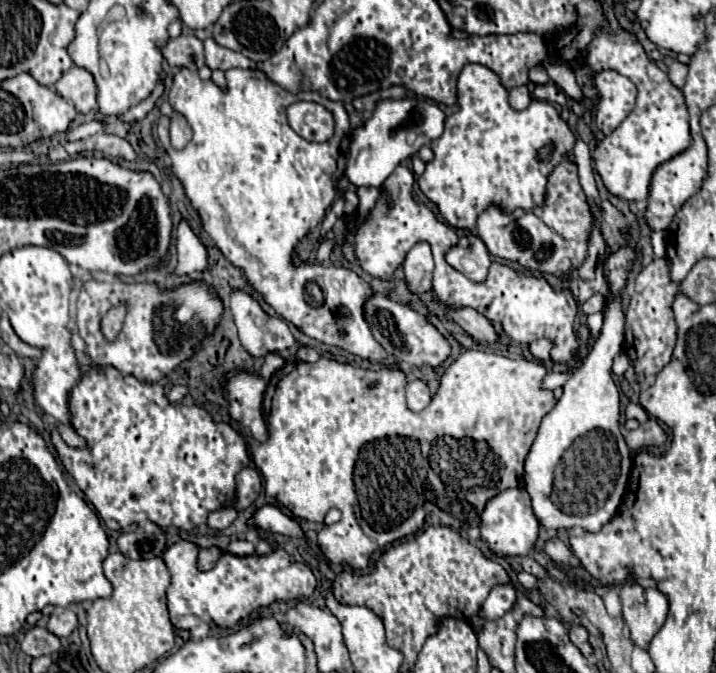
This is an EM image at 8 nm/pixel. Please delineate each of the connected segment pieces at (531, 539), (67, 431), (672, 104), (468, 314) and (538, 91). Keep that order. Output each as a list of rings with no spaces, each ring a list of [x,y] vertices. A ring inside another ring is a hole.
[[[508,488],[508,490],[500,492],[498,496],[494,496],[484,508],[482,526],[480,526],[482,538],[490,544],[492,552],[498,556],[504,556],[504,554],[526,556],[538,538],[538,528],[540,528],[540,524],[534,516],[530,496],[524,488]]]
[[[56,424],[56,426],[58,426],[58,430],[60,430],[62,440],[64,440],[68,446],[80,446],[80,448],[86,446],[86,440],[80,438],[80,436],[74,432],[74,428],[72,428],[70,424]]]
[[[620,30],[618,34],[600,32],[586,50],[586,62],[576,62],[574,72],[576,80],[588,98],[590,104],[596,100],[596,90],[592,86],[590,76],[598,70],[616,70],[624,76],[628,76],[636,88],[638,88],[638,100],[634,110],[628,114],[628,118],[616,128],[612,134],[608,134],[594,152],[596,170],[602,176],[604,186],[624,200],[646,200],[650,190],[650,180],[654,170],[668,162],[670,158],[682,154],[690,142],[690,126],[688,126],[688,108],[682,96],[682,90],[676,88],[668,74],[662,72],[642,50],[636,36],[630,32]]]
[[[448,308],[446,314],[448,314],[458,326],[462,326],[474,340],[478,340],[478,342],[488,342],[488,344],[498,342],[498,332],[494,330],[492,322],[486,320],[482,314],[478,314],[476,310],[472,310],[472,308],[458,308],[458,310]]]
[[[554,83],[536,85],[533,95],[534,98],[538,100],[545,100],[550,103],[557,103],[561,105],[564,108],[562,114],[566,112],[569,118],[570,111],[567,109],[567,96]]]

